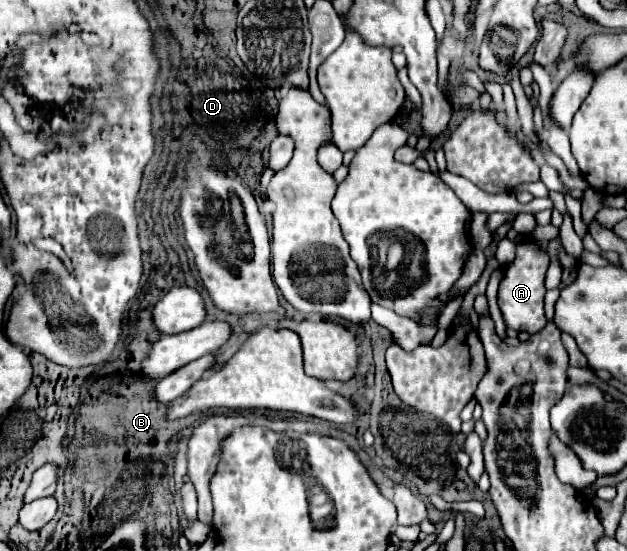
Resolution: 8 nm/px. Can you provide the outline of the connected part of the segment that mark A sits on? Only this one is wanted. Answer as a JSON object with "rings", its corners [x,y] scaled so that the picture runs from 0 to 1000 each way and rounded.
{"rings":[[[823,445],[823,470],[820,477],[807,488],[804,506],[794,525],[794,554],[804,572],[807,593],[820,601],[839,601],[839,604],[855,604],[871,590],[868,575],[868,499],[877,481],[877,466],[868,463],[864,456],[855,456],[848,445]]]}

